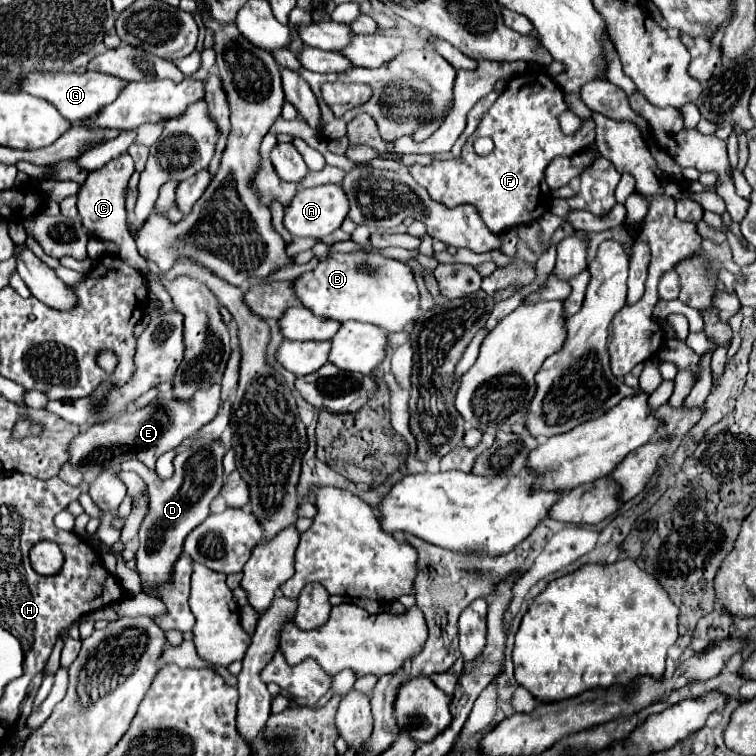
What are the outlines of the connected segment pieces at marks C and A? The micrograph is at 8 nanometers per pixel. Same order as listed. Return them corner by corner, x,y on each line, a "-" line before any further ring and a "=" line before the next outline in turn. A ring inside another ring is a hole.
122,153
120,157
106,163
102,169
90,173
86,183
78,191
78,213
82,217
82,225
90,233
94,233
96,237
100,237
100,239
104,239
108,243
114,243
120,249
120,259
126,265
134,267
136,271
144,273
146,271
146,261
140,259
136,243
128,233
128,221
126,221
128,213
126,213
126,207
124,207
126,189
128,189
128,181
130,181
132,173
134,173
134,161
132,161
132,157
128,153
=
322,185
312,189
300,189
294,199
284,207
284,227
292,237
316,237
322,239
338,229
348,215
348,199
340,185

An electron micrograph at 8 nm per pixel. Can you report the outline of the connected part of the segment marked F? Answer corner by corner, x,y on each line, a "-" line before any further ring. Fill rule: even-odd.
546,71
518,75
484,113
478,129
462,147
460,157
450,161
434,161
428,167
414,163
408,173
416,179
416,183
426,187
434,201
440,201
448,207
456,207
460,203
476,205
486,226
496,233
538,221
546,211
550,211
552,203
552,195
544,181
546,165
554,157
572,157
594,143
596,125
592,119
582,119
582,125
574,135
562,133
558,117
564,111
568,111
564,93
-
480,135
490,135
496,145
488,157
478,157
472,149
472,143

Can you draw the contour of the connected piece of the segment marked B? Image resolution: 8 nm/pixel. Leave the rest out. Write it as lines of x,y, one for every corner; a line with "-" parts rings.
332,253
314,271
294,281
294,295
300,305
316,317
334,321
362,321
390,331
402,331
418,311
418,287
410,267
400,261
384,259
378,253

